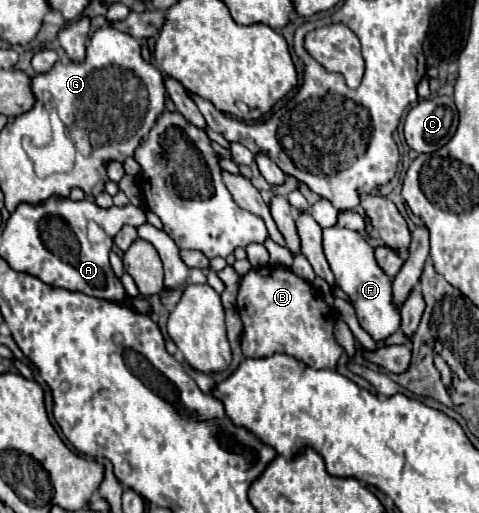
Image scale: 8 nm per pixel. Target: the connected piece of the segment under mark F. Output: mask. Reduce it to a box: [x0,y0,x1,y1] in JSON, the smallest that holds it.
[323,227,401,341]

